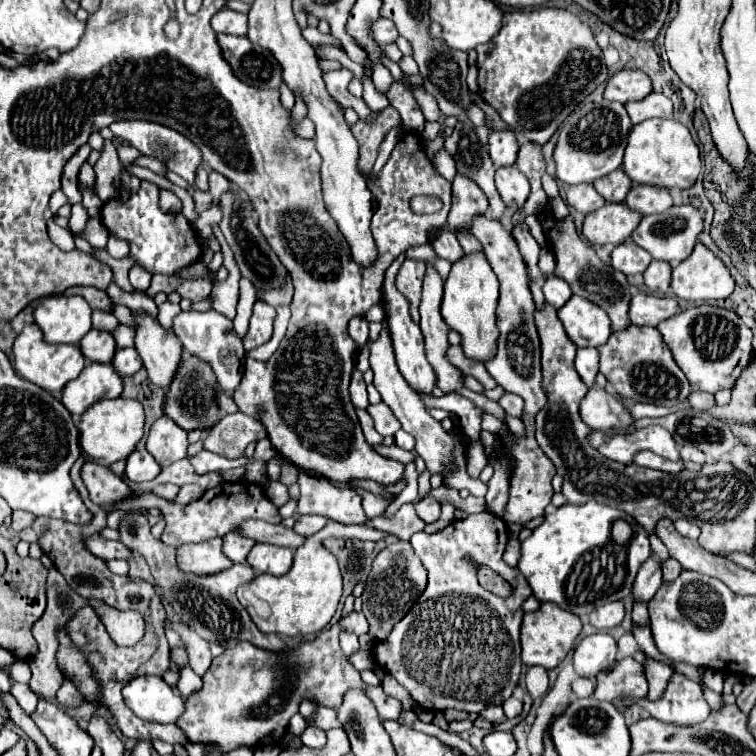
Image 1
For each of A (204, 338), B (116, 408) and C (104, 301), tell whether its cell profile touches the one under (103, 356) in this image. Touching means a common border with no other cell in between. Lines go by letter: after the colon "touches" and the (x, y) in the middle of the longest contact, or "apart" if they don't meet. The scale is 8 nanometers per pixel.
A: apart
B: apart
C: apart

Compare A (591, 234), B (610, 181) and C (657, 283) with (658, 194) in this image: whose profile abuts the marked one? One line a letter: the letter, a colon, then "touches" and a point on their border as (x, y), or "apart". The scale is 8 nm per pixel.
A: touches (633, 209)
B: touches (627, 193)
C: apart

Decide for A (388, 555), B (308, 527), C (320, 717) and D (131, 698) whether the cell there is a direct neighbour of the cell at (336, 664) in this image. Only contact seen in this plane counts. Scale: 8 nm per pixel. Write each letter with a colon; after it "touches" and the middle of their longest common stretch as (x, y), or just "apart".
A: touches (366, 620)
B: apart
C: touches (325, 705)
D: touches (182, 712)

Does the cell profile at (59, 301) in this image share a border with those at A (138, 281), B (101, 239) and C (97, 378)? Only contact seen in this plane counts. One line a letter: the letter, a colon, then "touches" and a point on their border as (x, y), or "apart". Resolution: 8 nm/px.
A: apart
B: apart
C: apart

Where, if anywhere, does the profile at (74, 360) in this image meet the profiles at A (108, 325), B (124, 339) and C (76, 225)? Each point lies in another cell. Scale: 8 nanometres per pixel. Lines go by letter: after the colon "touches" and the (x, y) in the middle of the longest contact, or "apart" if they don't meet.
A: apart
B: apart
C: apart

